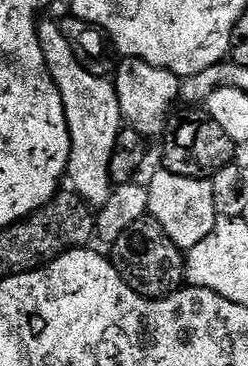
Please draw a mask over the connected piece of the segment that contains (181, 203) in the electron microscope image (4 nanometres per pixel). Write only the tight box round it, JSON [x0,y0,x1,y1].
[146,169,216,251]

